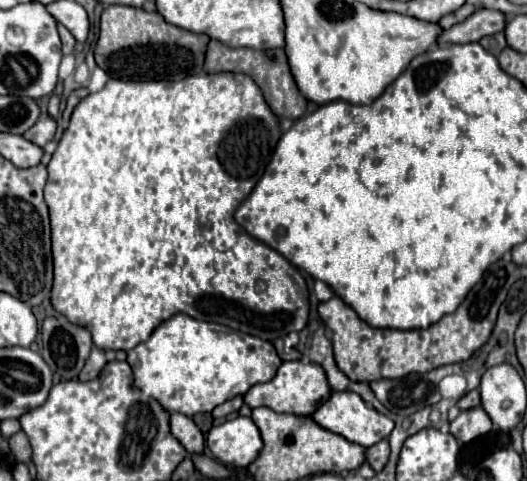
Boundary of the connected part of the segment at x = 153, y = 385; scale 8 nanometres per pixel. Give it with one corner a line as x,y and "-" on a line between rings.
175,314
155,328
149,340
127,352
127,362
133,368
139,390
159,400
165,410
185,416
211,412
221,402
245,394
255,382
273,380
281,366
271,342
215,322
201,322
187,314

